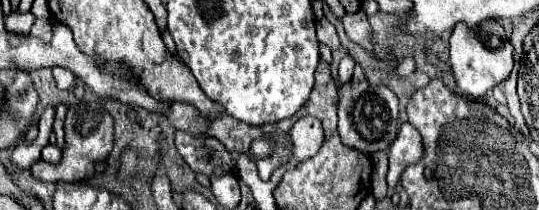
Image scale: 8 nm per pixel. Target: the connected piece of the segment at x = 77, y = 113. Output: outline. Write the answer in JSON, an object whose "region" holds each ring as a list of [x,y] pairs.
{"region":[[[100,101],[92,103],[78,103],[68,107],[68,115],[64,121],[64,131],[66,131],[66,145],[62,149],[62,161],[58,165],[36,161],[32,165],[32,175],[40,181],[64,181],[64,183],[78,183],[88,177],[94,177],[96,169],[94,165],[102,159],[106,159],[112,151],[112,117],[110,113],[102,107]]]}

